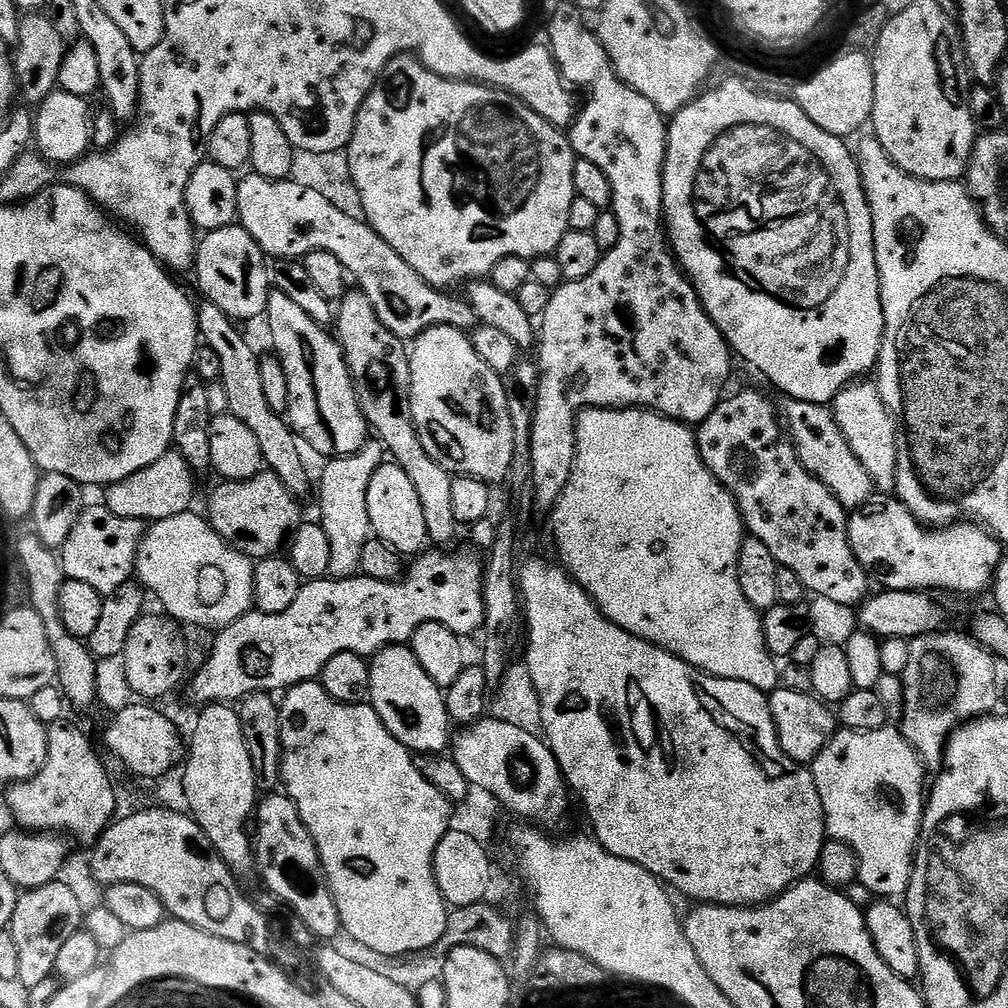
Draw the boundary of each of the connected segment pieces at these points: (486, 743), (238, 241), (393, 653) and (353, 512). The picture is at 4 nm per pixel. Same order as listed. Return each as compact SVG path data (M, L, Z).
M481 718L457 732L460 733L455 733L450 744L450 755L469 785L482 786L493 794L505 813L513 812L524 822L535 822L548 830L559 826L568 796L570 800L570 789L560 773L556 755L541 737L493 718Z
M239 223L230 225L229 228L214 230L207 233L199 241L196 258L194 261L194 273L200 288L204 291L203 299L214 307L220 308L225 314L231 316L237 322L252 320L255 316L263 317L268 311L268 293L270 285L268 280L268 267L264 251L254 242L254 238Z
M391 644L389 648L384 648L371 657L368 665L368 700L372 709L382 718L386 730L402 742L409 752L413 754L440 754L449 747L450 721L448 711L444 705L444 692L430 678L424 670L418 658L414 658L411 647L408 644Z
M369 442L353 456L338 456L327 461L328 464L320 472L320 512L319 523L326 530L326 538L330 538L329 573L337 580L360 572L362 546L373 535L370 526L370 514L366 510L366 490L370 490L370 478L374 478L374 470L385 463L386 449L379 442Z

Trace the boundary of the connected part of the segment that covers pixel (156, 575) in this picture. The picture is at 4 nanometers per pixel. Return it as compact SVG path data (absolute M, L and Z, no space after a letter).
M196 510L162 518L145 531L134 576L160 599L171 619L189 629L219 630L254 608L254 562L235 552Z

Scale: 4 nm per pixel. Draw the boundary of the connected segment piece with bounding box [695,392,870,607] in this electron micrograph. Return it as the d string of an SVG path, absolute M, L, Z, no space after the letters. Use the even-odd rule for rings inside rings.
M752 392L730 396L721 399L720 405L695 429L702 462L710 474L714 474L716 481L736 499L745 529L767 546L785 573L799 579L813 597L830 598L844 607L863 604L870 595L870 574L856 561L850 546L849 509L840 504L826 485L804 469L803 462L796 457L796 449L782 431L782 421L774 404Z

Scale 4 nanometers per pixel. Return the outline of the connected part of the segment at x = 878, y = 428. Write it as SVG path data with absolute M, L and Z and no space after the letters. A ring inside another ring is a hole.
M853 382L841 388L834 401L834 413L841 432L848 439L858 461L869 472L873 489L880 494L892 494L896 490L898 466L896 424L882 402L879 387L875 383L864 383L868 382Z

